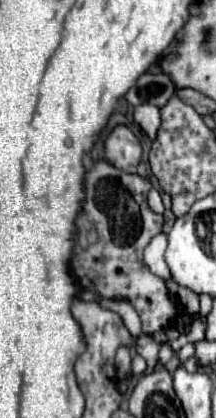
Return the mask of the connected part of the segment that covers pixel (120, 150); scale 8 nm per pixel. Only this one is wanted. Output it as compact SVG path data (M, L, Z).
M125 125L113 129L113 133L105 139L107 161L113 163L117 169L125 171L129 167L137 167L141 161L141 153L143 149L139 139Z

